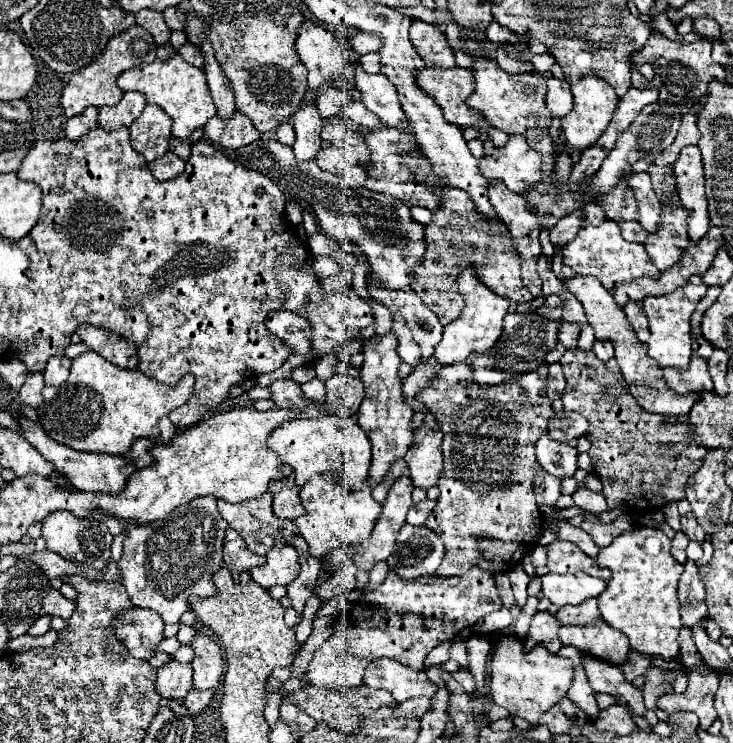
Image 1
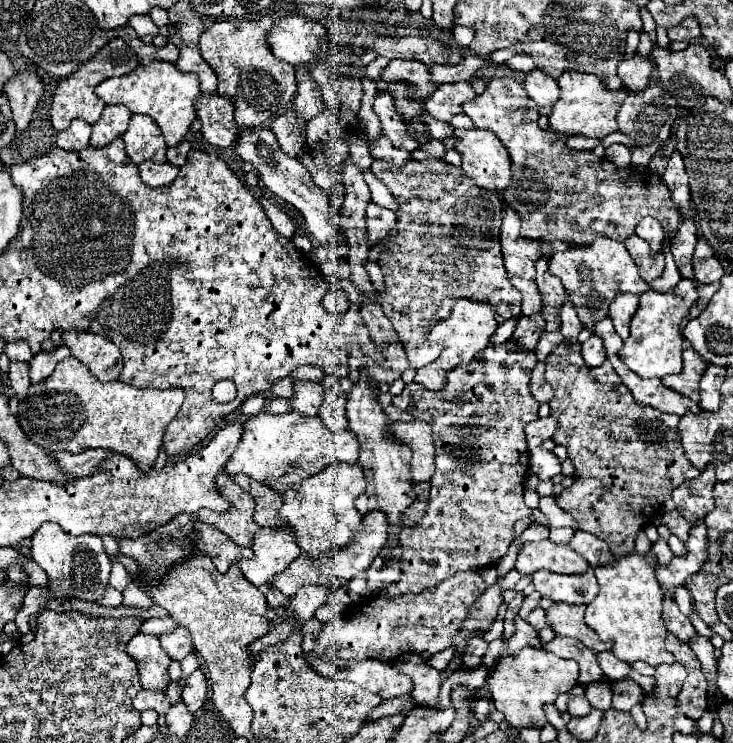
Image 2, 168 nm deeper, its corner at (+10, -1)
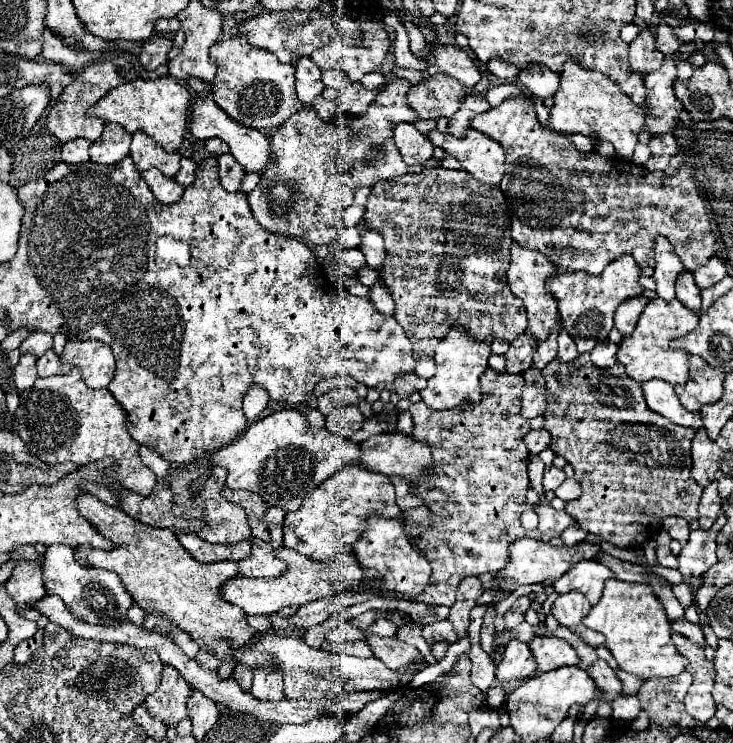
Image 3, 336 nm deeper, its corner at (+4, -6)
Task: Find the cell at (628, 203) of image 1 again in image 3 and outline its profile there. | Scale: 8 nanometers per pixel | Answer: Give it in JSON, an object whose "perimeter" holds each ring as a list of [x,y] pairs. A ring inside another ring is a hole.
{"perimeter":[[[530,97],[506,99],[502,105],[476,115],[472,119],[472,129],[492,137],[504,147],[508,169],[504,171],[500,189],[504,191],[512,213],[512,239],[524,249],[544,253],[556,267],[556,273],[600,273],[612,259],[628,255],[640,245],[652,249],[658,235],[664,235],[672,243],[676,255],[690,273],[716,255],[716,235],[708,213],[710,205],[704,197],[704,191],[698,187],[692,167],[680,165],[674,175],[668,177],[660,173],[658,177],[648,169],[634,165],[632,161],[626,163],[618,157],[604,159],[596,151],[578,153],[568,137],[538,123]]]}

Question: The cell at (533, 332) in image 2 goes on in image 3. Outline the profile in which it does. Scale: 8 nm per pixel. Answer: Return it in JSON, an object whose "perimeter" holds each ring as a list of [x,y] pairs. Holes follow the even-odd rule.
{"perimeter":[[[522,333],[516,341],[510,343],[506,357],[506,373],[524,373],[532,365],[532,353],[536,351],[538,343],[530,335]]]}

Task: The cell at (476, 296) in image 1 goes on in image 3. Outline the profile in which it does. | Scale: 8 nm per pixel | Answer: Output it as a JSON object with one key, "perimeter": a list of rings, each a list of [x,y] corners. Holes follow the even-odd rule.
{"perimeter":[[[450,329],[448,335],[436,345],[436,375],[428,379],[426,389],[420,393],[422,401],[428,405],[432,411],[440,409],[454,409],[460,407],[466,401],[480,403],[480,375],[488,367],[488,357],[490,357],[490,343],[488,341],[474,341],[468,333]]]}

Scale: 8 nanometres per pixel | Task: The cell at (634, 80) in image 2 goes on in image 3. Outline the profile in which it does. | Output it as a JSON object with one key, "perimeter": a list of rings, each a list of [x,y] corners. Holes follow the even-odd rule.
{"perimeter":[[[642,29],[640,35],[630,43],[630,67],[648,75],[648,71],[660,67],[664,55],[654,45],[654,33],[650,29]]]}

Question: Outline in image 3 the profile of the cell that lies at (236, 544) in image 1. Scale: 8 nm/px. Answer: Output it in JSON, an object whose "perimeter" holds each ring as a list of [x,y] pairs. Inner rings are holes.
{"perimeter":[[[180,531],[178,541],[196,561],[214,563],[214,561],[240,561],[250,555],[250,541],[240,541],[234,545],[214,545],[204,539],[200,539],[196,533]]]}

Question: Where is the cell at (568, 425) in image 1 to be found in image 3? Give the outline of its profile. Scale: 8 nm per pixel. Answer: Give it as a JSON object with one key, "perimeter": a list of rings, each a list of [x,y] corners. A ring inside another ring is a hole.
{"perimeter":[[[538,429],[538,431],[530,431],[524,437],[524,443],[530,451],[530,455],[538,455],[540,451],[544,451],[550,445],[550,433],[546,429]]]}

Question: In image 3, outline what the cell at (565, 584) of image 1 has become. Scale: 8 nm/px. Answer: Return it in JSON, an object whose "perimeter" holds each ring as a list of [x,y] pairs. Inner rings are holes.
{"perimeter":[[[584,561],[584,563],[576,563],[576,567],[572,567],[566,575],[562,575],[562,579],[558,579],[552,589],[556,593],[568,593],[568,591],[582,591],[586,595],[586,599],[596,605],[600,601],[602,595],[602,587],[604,581],[614,577],[614,573],[604,567],[600,561]]]}

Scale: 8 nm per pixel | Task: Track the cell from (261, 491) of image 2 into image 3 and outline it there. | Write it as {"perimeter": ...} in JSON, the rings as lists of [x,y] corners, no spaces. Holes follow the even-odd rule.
{"perimeter":[[[228,487],[222,489],[222,495],[228,501],[240,505],[246,511],[246,519],[248,519],[252,537],[258,537],[262,541],[268,541],[270,539],[270,533],[268,533],[268,529],[264,525],[264,519],[262,519],[264,517],[264,511],[268,509],[268,505],[260,497],[256,497],[252,491],[232,491]]]}

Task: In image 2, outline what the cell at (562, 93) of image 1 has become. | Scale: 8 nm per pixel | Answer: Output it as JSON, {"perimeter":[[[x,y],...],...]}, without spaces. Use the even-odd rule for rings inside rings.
{"perimeter":[[[532,70],[524,80],[526,92],[538,106],[554,106],[560,98],[560,88],[554,78],[544,74],[542,70]]]}

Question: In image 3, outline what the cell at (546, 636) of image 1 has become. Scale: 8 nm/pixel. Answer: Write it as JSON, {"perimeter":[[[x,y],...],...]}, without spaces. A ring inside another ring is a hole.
{"perimeter":[[[510,641],[504,649],[502,661],[496,665],[496,679],[500,683],[526,679],[536,673],[536,663],[532,663],[532,653],[522,641]]]}

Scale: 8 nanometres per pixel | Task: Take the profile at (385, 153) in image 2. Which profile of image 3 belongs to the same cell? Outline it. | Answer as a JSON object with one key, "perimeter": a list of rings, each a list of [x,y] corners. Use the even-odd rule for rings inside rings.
{"perimeter":[[[404,79],[392,81],[362,115],[325,122],[310,107],[292,115],[270,139],[274,163],[262,171],[260,183],[248,193],[256,221],[270,233],[288,235],[312,245],[330,245],[338,239],[340,225],[336,223],[342,209],[352,205],[356,189],[374,187],[382,179],[408,173],[393,135],[396,123],[416,121],[416,115],[404,107],[404,91],[408,87],[410,83]]]}

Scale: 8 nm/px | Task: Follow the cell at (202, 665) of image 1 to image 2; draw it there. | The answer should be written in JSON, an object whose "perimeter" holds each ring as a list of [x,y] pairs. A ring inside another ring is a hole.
{"perimeter":[[[198,668],[194,670],[188,678],[186,678],[186,684],[182,688],[182,700],[186,702],[186,706],[190,708],[190,712],[196,712],[198,708],[202,708],[204,704],[204,698],[206,698],[206,676],[204,672]]]}

